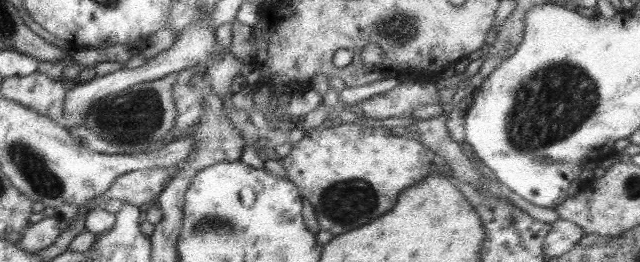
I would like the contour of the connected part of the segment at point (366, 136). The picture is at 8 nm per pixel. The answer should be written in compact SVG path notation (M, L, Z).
M339 123L333 127L315 127L303 134L297 142L291 144L289 153L280 163L287 175L286 179L297 187L300 196L313 207L319 230L330 232L334 237L359 228L391 210L400 191L423 181L430 174L431 158L432 154L427 148L415 139L393 135L386 128Z

